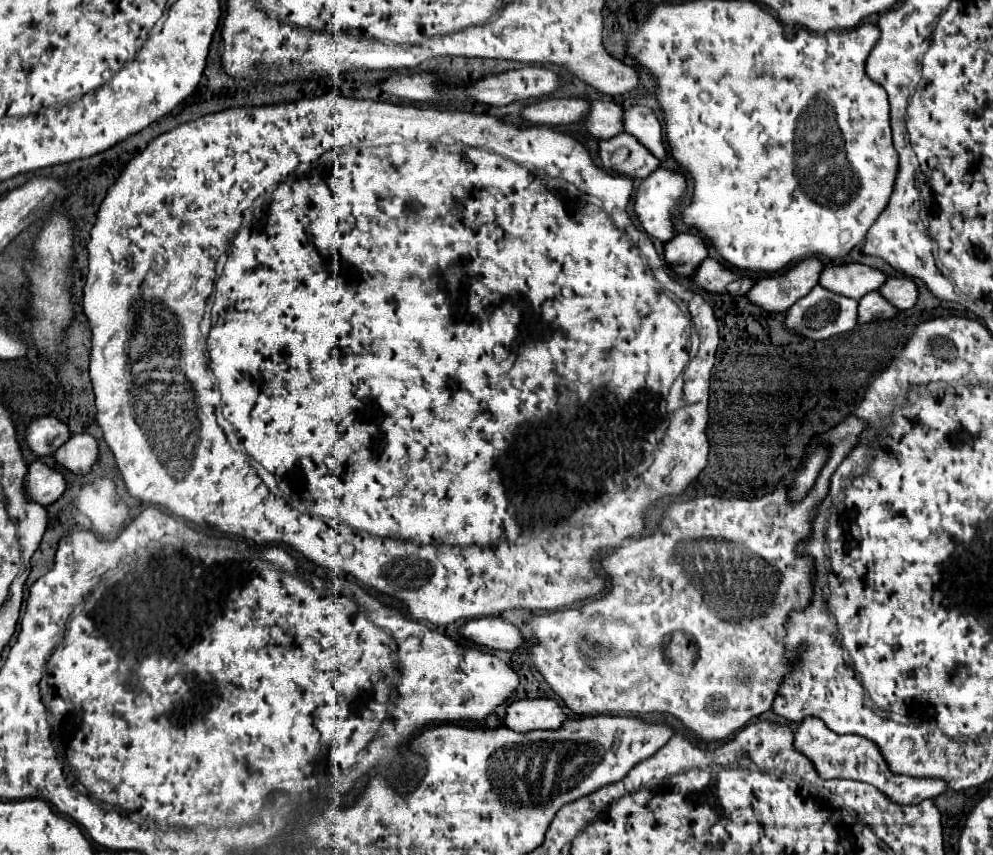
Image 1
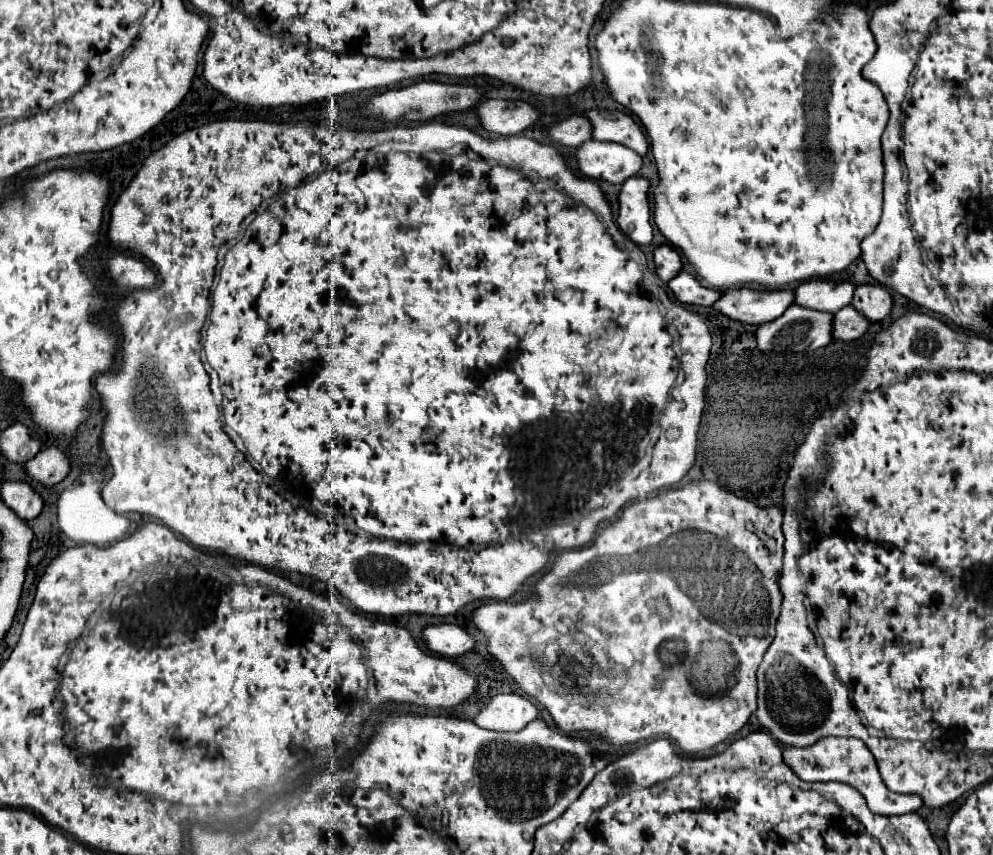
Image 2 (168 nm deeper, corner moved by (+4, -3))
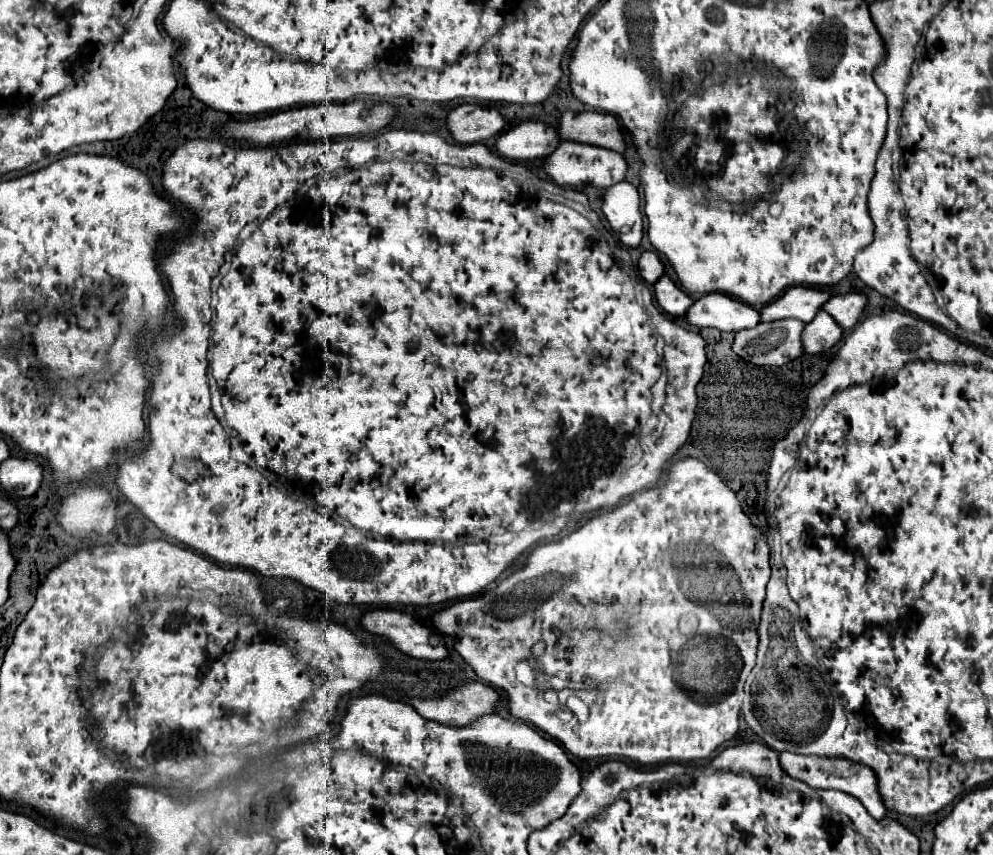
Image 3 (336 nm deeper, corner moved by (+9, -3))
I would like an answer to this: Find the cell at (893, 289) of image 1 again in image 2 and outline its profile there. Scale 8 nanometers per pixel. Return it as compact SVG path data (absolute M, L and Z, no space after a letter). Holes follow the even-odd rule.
M880 283L858 285L852 297L852 307L858 309L858 313L862 313L872 323L882 321L886 315L890 315L892 295Z

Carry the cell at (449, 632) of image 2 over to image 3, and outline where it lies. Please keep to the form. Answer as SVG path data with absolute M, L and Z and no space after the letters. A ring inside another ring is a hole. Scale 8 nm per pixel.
M397 609L367 611L361 617L361 625L375 635L387 637L397 649L411 657L437 661L449 655L445 641L441 641L439 645L431 643L433 629L429 629L427 625L419 623L417 619L403 611Z

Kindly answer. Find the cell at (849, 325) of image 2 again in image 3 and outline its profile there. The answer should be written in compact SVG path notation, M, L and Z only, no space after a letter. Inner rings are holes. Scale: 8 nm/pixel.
M819 311L817 317L805 329L805 351L823 353L837 345L845 335L845 329L837 327L833 319L827 319L825 311Z

